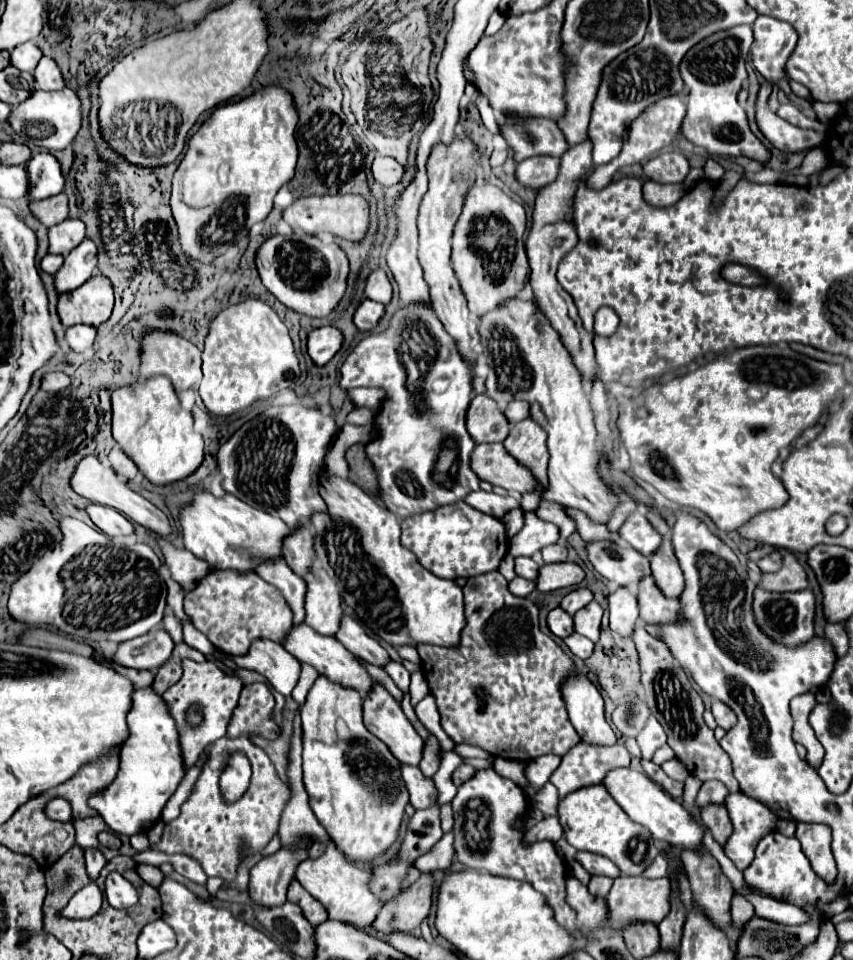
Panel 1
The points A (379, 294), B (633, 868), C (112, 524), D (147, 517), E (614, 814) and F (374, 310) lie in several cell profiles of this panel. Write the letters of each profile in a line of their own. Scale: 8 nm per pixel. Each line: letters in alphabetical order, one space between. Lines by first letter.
A
B E
C
D
F

